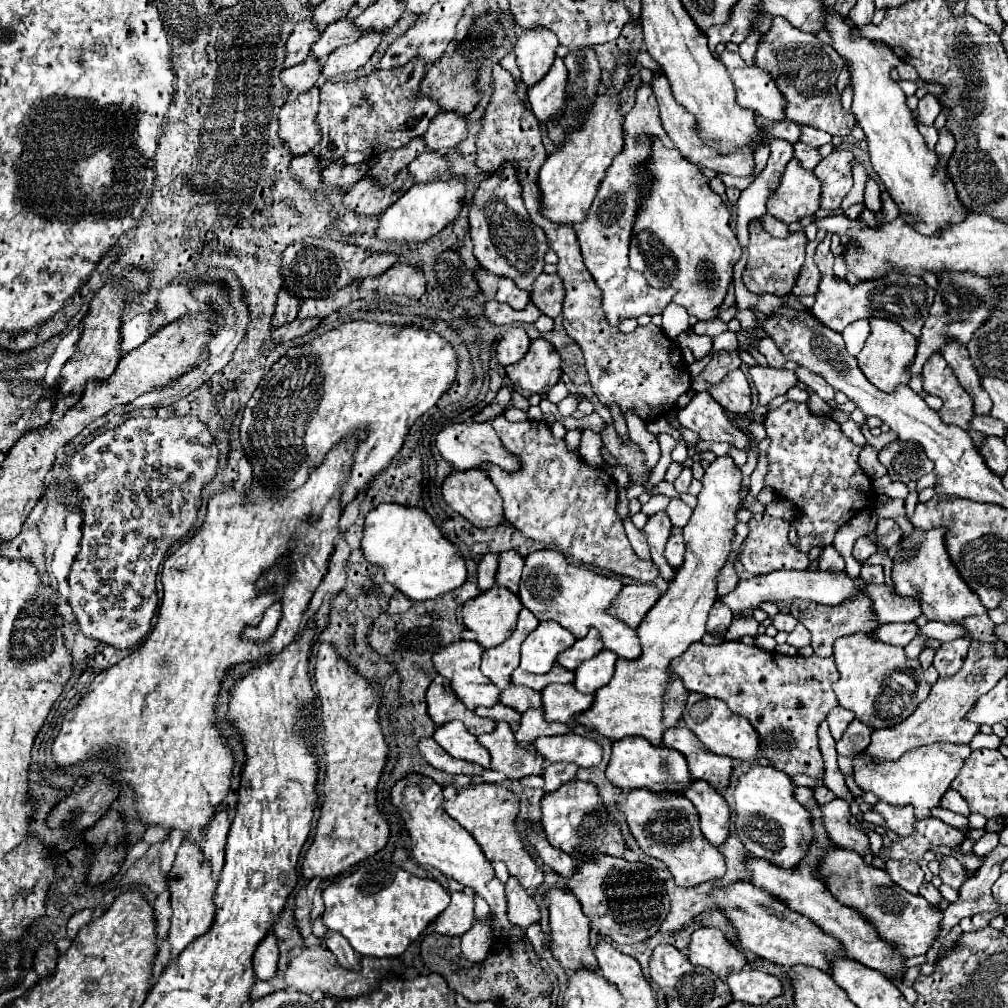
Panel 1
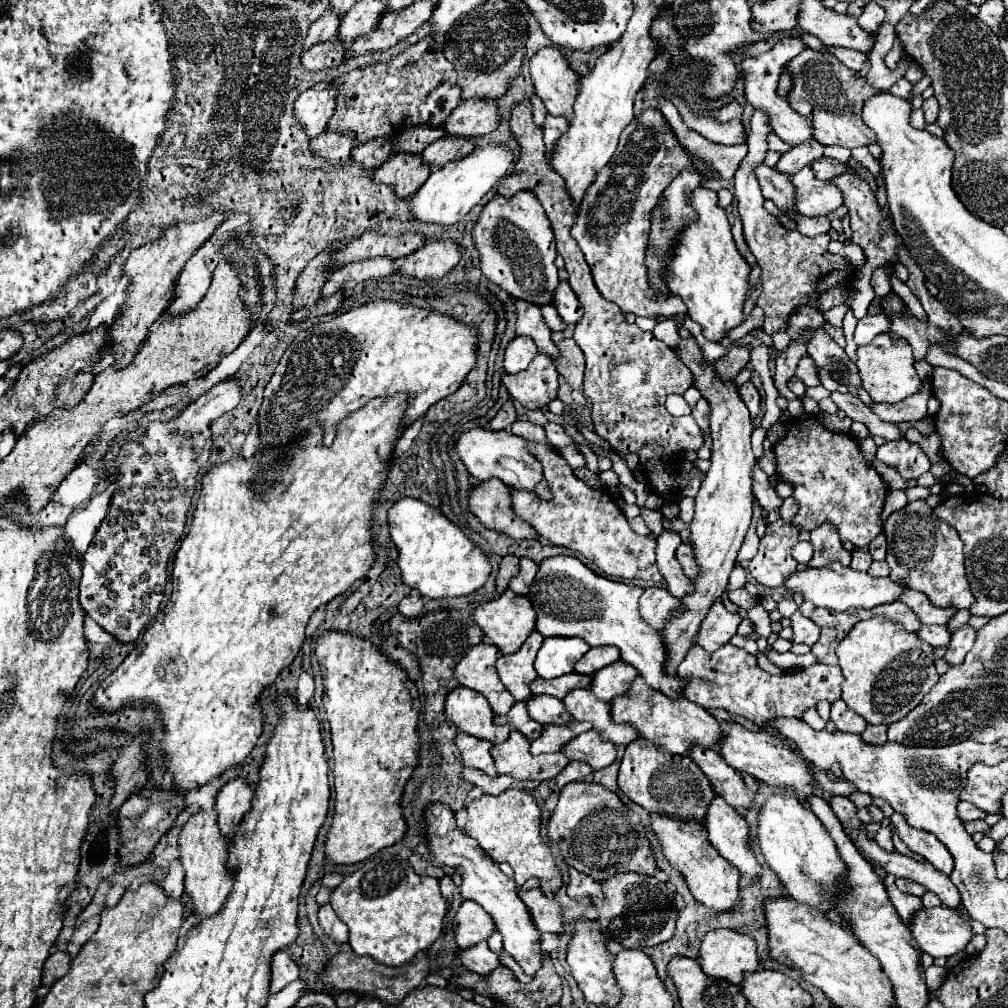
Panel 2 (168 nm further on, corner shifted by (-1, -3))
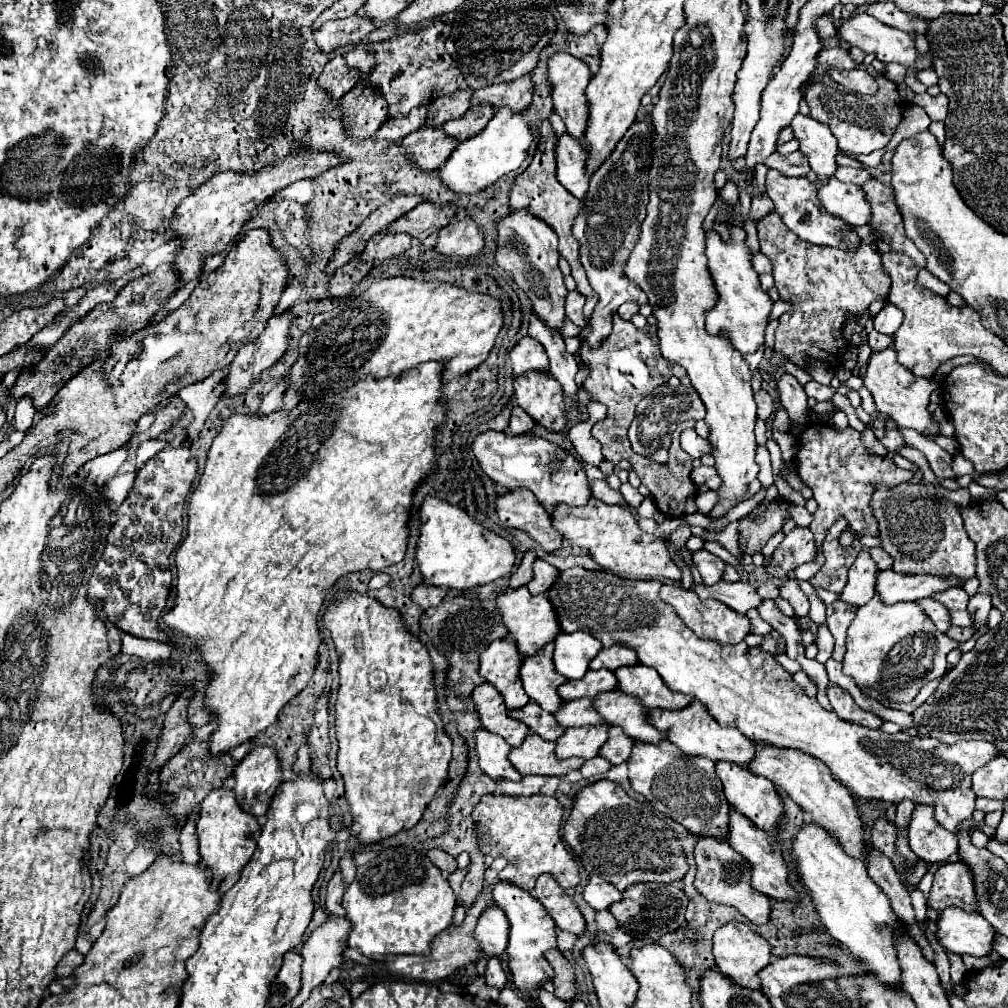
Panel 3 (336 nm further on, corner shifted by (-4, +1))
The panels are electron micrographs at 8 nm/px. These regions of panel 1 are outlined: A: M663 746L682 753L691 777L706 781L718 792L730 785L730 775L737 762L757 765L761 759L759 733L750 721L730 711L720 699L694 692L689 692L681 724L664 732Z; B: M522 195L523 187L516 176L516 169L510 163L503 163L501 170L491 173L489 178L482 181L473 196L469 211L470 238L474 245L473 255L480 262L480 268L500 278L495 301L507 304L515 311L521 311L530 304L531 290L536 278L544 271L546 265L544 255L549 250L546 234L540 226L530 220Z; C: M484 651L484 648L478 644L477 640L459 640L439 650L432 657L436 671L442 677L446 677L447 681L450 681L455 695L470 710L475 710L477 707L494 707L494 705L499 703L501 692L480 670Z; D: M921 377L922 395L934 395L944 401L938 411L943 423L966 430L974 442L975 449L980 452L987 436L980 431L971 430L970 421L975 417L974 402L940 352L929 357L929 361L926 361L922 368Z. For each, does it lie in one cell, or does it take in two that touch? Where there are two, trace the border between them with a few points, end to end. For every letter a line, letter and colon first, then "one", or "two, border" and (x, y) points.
A: two, border (680, 725), (684, 725), (709, 750), (717, 754), (729, 756), (736, 763)
B: two, border (500, 278), (507, 277), (511, 279), (530, 294)
C: one
D: one

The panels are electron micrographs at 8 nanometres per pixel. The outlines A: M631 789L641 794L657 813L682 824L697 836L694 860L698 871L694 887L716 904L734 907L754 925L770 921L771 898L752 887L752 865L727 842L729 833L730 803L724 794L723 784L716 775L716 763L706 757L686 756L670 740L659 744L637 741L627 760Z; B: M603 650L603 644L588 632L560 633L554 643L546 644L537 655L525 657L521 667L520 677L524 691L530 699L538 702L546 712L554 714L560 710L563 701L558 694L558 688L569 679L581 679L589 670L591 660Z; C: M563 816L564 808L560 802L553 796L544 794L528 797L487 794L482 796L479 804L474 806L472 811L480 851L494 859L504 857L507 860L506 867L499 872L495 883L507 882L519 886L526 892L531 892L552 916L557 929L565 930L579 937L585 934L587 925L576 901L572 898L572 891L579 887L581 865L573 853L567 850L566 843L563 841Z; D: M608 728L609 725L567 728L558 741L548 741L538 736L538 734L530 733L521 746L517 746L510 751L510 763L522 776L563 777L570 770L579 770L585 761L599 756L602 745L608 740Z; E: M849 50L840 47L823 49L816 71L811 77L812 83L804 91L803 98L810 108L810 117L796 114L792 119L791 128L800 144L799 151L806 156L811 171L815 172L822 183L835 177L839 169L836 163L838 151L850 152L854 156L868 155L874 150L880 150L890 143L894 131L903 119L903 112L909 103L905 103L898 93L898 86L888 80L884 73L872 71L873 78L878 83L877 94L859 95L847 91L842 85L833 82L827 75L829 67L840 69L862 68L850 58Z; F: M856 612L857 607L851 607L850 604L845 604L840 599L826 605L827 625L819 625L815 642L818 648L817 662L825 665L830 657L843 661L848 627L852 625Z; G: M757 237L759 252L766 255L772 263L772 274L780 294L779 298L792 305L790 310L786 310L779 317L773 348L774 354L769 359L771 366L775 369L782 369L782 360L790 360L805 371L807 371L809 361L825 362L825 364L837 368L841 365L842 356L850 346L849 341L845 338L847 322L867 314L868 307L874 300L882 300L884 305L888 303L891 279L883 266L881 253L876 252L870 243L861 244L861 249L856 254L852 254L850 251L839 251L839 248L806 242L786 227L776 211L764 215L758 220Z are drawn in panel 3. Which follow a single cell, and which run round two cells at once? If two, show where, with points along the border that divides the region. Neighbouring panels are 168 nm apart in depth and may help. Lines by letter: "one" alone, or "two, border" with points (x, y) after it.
A: two, border (698, 837), (718, 837), (726, 840)
B: two, border (553, 643), (553, 664), (568, 679)
C: two, border (530, 891), (534, 887), (535, 880), (542, 873), (547, 872), (559, 885), (571, 892)
D: two, border (555, 741), (554, 754), (557, 757), (578, 756), (584, 761)
E: two, border (810, 117), (818, 119), (829, 128), (836, 139), (839, 149)
F: two, border (827, 625), (826, 627), (834, 641), (832, 656)
G: one

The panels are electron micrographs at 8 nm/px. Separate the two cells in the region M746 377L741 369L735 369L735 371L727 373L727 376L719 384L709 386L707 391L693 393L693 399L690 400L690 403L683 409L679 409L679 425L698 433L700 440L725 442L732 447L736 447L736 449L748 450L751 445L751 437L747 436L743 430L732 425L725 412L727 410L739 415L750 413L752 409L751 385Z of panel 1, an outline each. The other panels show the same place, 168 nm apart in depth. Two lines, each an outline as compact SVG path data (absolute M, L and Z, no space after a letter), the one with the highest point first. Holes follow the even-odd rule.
M735 369L727 373L719 384L709 386L707 392L724 410L739 415L750 413L752 409L751 385L746 377L741 369Z
M707 391L693 393L693 399L690 400L690 403L683 409L679 409L678 419L679 425L691 429L694 433L698 433L700 440L725 442L729 443L732 447L736 447L736 449L744 449L744 451L748 450L751 445L751 437L747 436L743 430L732 425L724 408Z

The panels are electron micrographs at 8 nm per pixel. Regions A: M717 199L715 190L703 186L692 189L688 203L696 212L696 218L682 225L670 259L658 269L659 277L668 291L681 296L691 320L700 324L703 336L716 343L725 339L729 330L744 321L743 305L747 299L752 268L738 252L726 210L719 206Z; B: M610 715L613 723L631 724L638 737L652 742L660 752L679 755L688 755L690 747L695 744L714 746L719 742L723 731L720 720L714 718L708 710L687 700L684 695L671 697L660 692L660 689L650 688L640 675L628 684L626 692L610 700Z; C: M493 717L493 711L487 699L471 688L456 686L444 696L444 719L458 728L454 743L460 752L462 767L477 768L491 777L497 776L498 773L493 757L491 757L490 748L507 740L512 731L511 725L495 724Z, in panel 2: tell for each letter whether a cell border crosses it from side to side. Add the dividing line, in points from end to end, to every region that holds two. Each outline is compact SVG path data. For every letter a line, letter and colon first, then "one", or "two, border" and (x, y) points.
A: one
B: one
C: two, border (458, 731), (487, 739), (493, 745)

